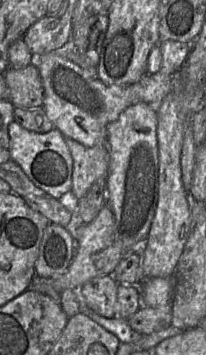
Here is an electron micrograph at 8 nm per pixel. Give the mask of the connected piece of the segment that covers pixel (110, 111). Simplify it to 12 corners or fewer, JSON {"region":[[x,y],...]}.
{"region":[[56,51],[41,55],[42,107],[65,138],[105,142],[109,124],[174,87],[162,69],[105,85]]}

